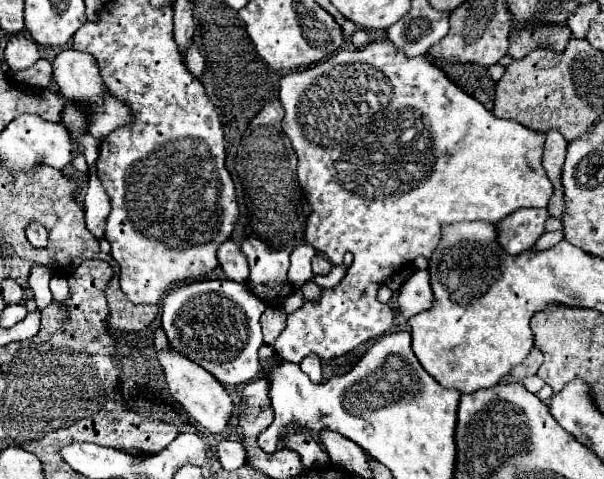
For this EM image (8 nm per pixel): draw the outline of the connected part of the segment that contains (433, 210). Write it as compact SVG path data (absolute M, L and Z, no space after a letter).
M387 37L375 39L365 49L337 51L329 59L325 59L325 61L321 61L321 63L305 69L305 71L293 71L293 73L285 75L281 79L279 101L281 101L283 109L285 109L283 131L291 139L291 145L293 145L293 149L297 153L297 177L299 177L299 183L301 183L301 187L305 191L307 203L311 205L311 213L309 213L307 225L305 225L305 239L307 239L309 245L315 247L317 253L325 255L329 261L335 261L335 263L343 261L343 255L347 251L353 253L353 257L355 257L353 265L347 269L347 275L341 279L341 283L335 285L333 289L323 289L321 291L319 303L303 303L301 309L297 309L295 313L287 315L287 327L283 329L283 333L273 343L275 351L285 361L299 363L311 353L319 355L319 359L341 357L341 355L349 353L351 349L355 349L357 345L387 333L393 327L395 311L389 305L377 301L377 289L387 279L397 275L403 267L411 265L417 257L431 259L431 255L435 253L435 247L439 247L439 239L443 235L441 231L443 231L445 225L453 225L453 223L461 223L461 221L497 223L499 219L507 217L509 213L513 213L513 211L517 211L521 207L547 207L547 201L553 195L551 193L551 181L547 179L547 175L543 171L543 165L541 165L541 153L543 153L543 141L545 141L543 133L527 131L527 127L523 127L521 123L517 123L513 119L495 117L477 99L469 97L459 87L455 87L445 77L445 73L439 67L435 67L427 57L407 59L403 53L399 53L389 43Z

